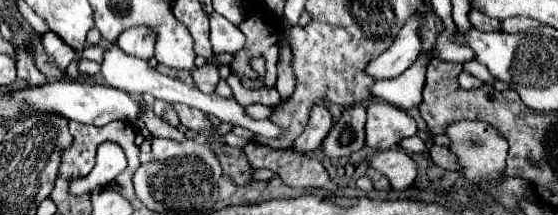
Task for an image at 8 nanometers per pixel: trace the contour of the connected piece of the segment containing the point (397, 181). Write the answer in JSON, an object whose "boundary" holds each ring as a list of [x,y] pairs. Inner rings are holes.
{"boundary":[[[388,149],[388,151],[378,151],[368,157],[370,167],[378,169],[382,175],[386,175],[392,183],[394,189],[402,191],[408,189],[414,179],[416,179],[416,163],[414,159],[400,151],[400,149]]]}

